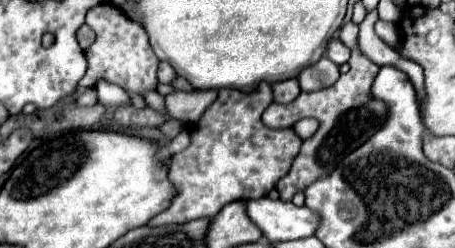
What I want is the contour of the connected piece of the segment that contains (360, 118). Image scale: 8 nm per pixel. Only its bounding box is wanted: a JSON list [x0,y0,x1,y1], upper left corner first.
[263,21,387,201]

